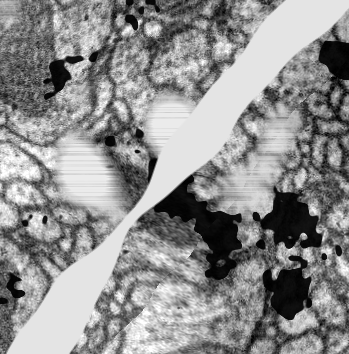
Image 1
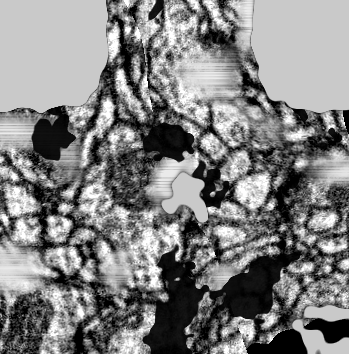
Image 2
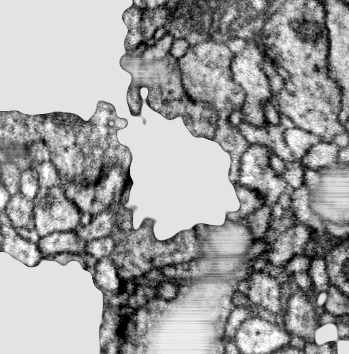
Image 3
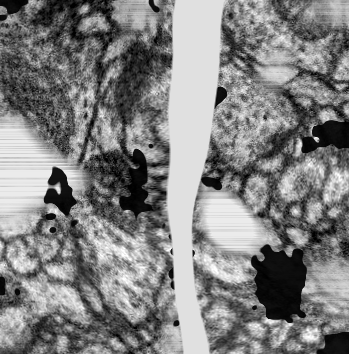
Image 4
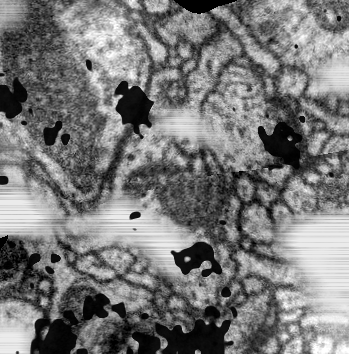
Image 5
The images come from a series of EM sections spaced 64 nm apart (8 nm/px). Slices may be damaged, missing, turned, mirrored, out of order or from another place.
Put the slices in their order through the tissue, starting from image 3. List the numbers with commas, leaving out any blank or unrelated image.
3, 1, 2, 5, 4

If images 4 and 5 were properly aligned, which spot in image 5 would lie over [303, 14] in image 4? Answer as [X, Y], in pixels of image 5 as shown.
[324, 4]

